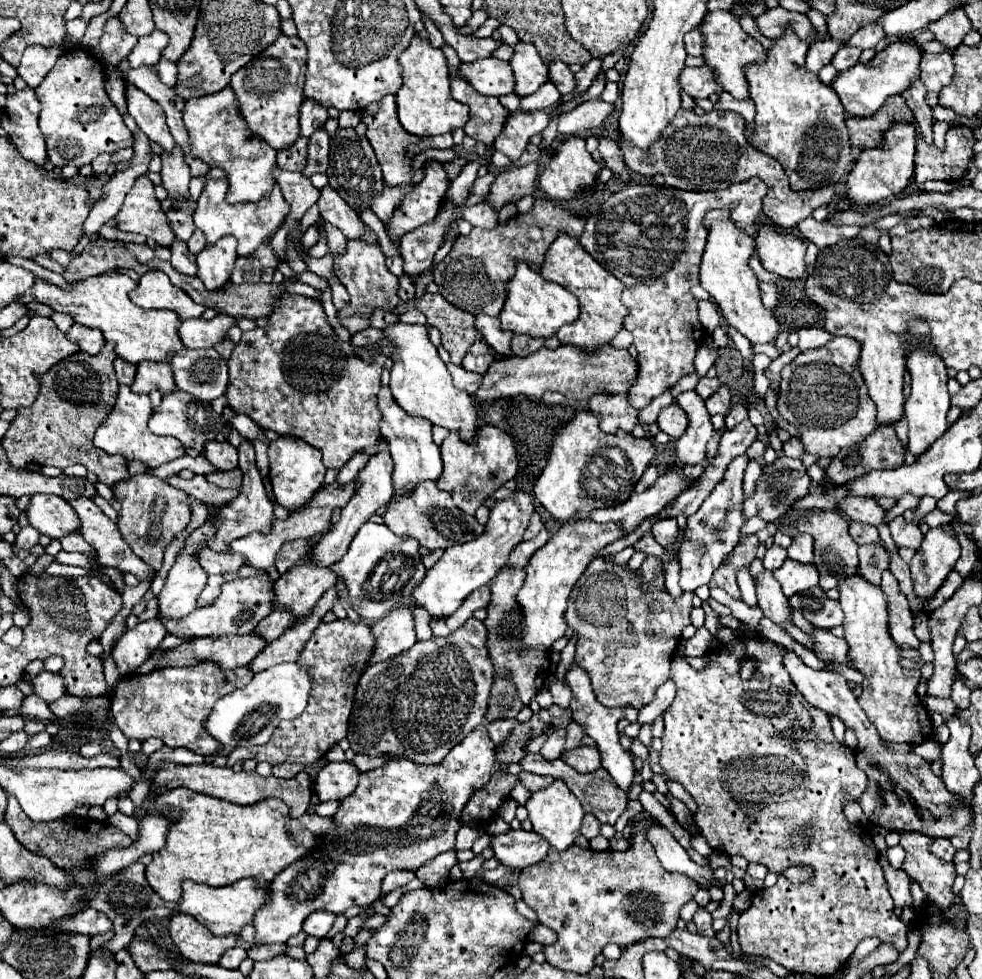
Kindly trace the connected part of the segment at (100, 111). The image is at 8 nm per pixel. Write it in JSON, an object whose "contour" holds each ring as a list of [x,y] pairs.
{"contour":[[[69,48],[59,58],[45,80],[35,88],[41,102],[39,128],[47,142],[47,158],[53,166],[85,166],[103,152],[117,152],[133,146],[132,132],[123,124],[123,116],[105,92],[103,64],[83,48]]]}

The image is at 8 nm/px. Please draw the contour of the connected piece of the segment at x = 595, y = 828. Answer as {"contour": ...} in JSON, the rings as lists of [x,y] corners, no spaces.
{"contour":[[[585,814],[579,832],[581,832],[587,840],[591,840],[591,838],[595,838],[595,836],[599,834],[599,828],[601,828],[601,822],[599,822],[593,814]]]}

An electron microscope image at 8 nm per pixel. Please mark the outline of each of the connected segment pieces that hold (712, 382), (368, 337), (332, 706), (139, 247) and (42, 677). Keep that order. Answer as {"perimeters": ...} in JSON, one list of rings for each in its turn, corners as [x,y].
{"perimeters":[[[[703,376],[701,380],[699,380],[699,384],[695,386],[695,392],[703,398],[703,400],[707,400],[717,388],[719,388],[719,384],[721,384],[721,380],[719,378],[709,378],[709,376]]],[[[377,328],[363,330],[363,332],[359,332],[359,334],[355,334],[355,336],[351,338],[351,342],[353,342],[355,346],[373,346],[373,344],[377,344],[379,340],[383,340],[383,332],[377,330]]],[[[349,618],[321,622],[303,648],[303,654],[299,654],[297,658],[299,666],[307,666],[307,670],[311,670],[311,694],[305,712],[295,720],[281,722],[267,744],[255,748],[235,748],[227,758],[227,766],[233,766],[237,760],[247,758],[255,758],[257,762],[265,760],[269,764],[315,764],[317,760],[321,760],[333,744],[347,736],[355,688],[361,672],[365,672],[365,668],[369,666],[371,650],[375,650],[375,636],[371,634],[369,624],[355,624]]],[[[125,244],[125,248],[131,250],[131,252],[137,256],[139,262],[149,262],[149,260],[155,256],[153,250],[151,250],[147,244]]],[[[41,672],[33,680],[33,690],[45,702],[53,702],[53,700],[61,698],[63,694],[67,694],[67,690],[63,688],[63,678],[59,674],[53,674],[53,672]]]]}

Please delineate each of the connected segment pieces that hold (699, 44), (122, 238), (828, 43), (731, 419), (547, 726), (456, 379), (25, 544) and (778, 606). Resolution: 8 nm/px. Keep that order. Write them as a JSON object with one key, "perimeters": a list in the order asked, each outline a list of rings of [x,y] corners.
{"perimeters":[[[[699,28],[685,34],[685,50],[689,56],[701,56],[703,54],[703,36]]],[[[115,218],[107,222],[107,226],[103,226],[103,230],[99,230],[101,238],[105,240],[117,240],[117,242],[137,242],[137,234],[123,234],[119,232],[116,226]]],[[[827,38],[827,40],[819,40],[813,42],[809,52],[807,52],[807,70],[811,72],[819,72],[825,64],[831,64],[831,58],[835,56],[835,52],[843,46],[843,42]]],[[[735,404],[735,406],[727,412],[727,416],[725,416],[725,428],[737,426],[739,422],[743,422],[743,418],[747,418],[747,408],[741,406],[741,404]]],[[[551,706],[541,710],[539,714],[533,714],[529,722],[521,722],[515,726],[503,750],[499,750],[499,760],[503,758],[501,762],[519,762],[525,754],[539,752],[547,736],[569,722],[571,722],[569,708]]],[[[447,364],[447,368],[449,368],[449,374],[453,376],[453,384],[459,390],[475,394],[475,390],[479,388],[479,382],[483,380],[483,376],[479,376],[475,372],[467,372],[467,370],[463,370],[463,366],[455,366],[455,364]]],[[[25,526],[25,528],[21,528],[21,532],[17,534],[17,542],[15,542],[15,548],[25,548],[25,550],[29,550],[29,548],[33,548],[39,544],[39,532],[35,530],[35,528],[31,528],[31,526]]],[[[767,570],[755,576],[753,580],[755,580],[759,608],[765,612],[767,618],[771,618],[775,624],[785,628],[785,622],[791,618],[791,614],[789,614],[789,600],[781,594],[779,582]]]]}

